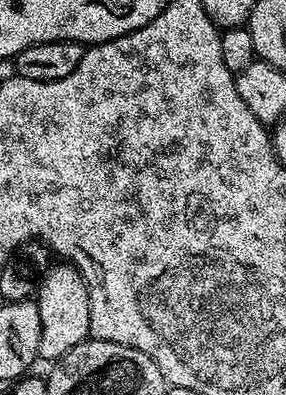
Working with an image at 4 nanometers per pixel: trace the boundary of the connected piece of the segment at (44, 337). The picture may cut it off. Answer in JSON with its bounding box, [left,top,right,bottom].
[35,264,91,360]

